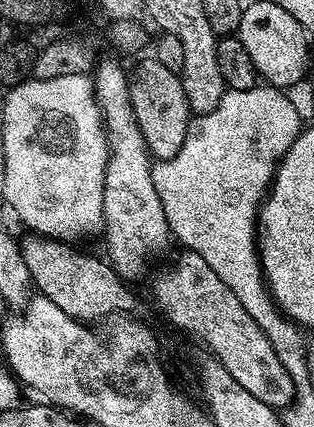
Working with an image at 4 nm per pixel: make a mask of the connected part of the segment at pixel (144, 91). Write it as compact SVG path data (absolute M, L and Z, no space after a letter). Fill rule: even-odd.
M153 57L141 60L132 70L128 84L130 103L138 128L147 145L148 154L157 161L172 159L184 144L193 112L185 97L182 78Z

